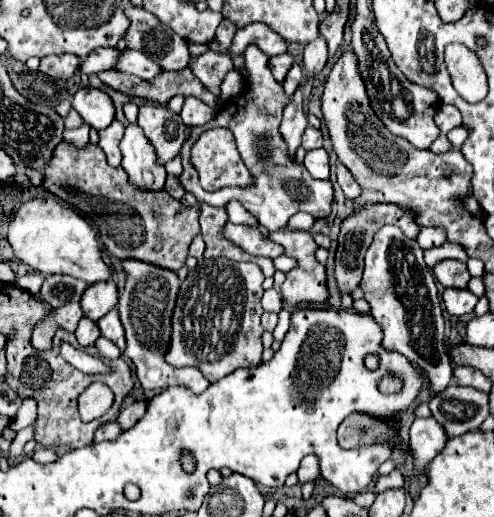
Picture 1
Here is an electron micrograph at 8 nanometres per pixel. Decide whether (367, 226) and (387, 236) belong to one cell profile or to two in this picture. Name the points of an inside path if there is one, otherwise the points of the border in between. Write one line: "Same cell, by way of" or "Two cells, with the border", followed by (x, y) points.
Two cells, with the border (360, 287), (362, 273), (364, 272), (364, 257), (378, 229), (386, 225), (395, 225), (403, 231), (407, 238), (416, 239)

